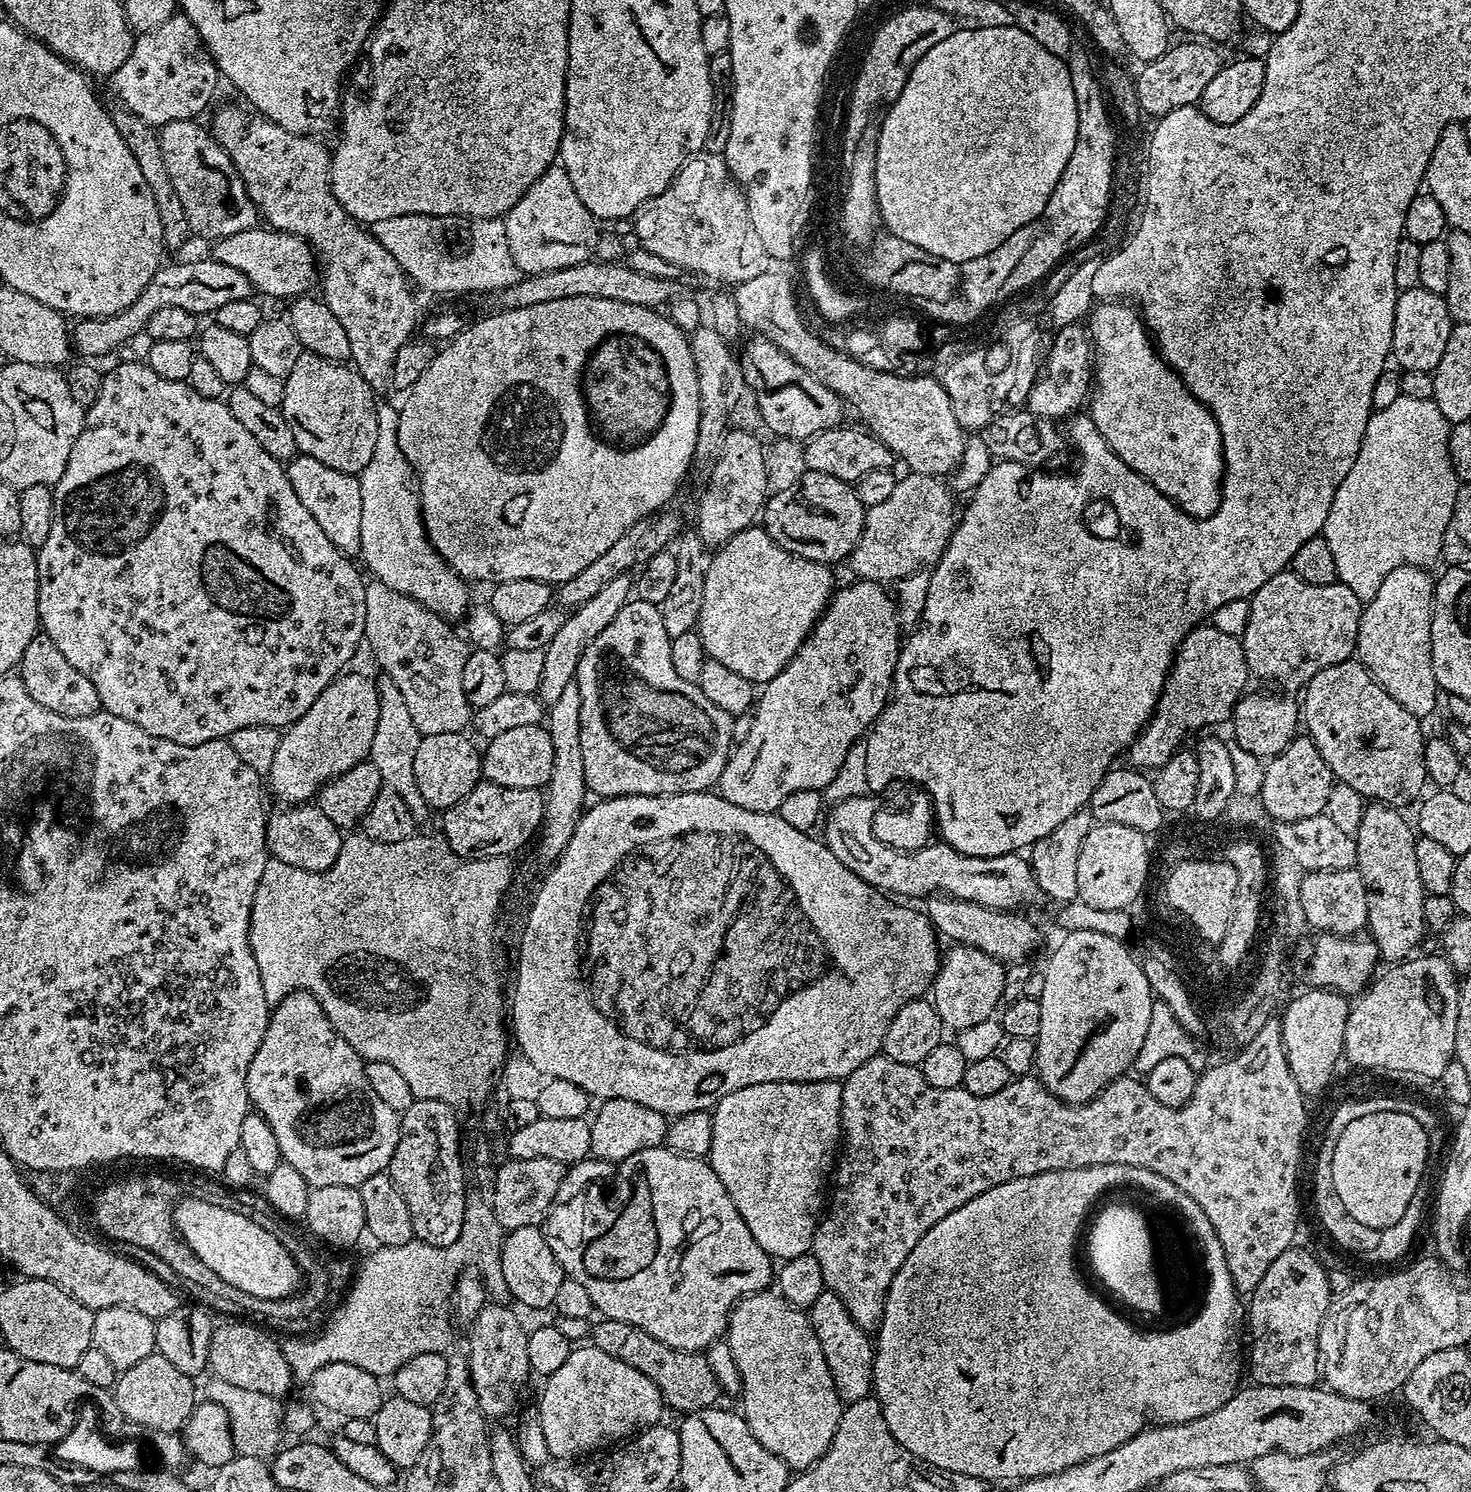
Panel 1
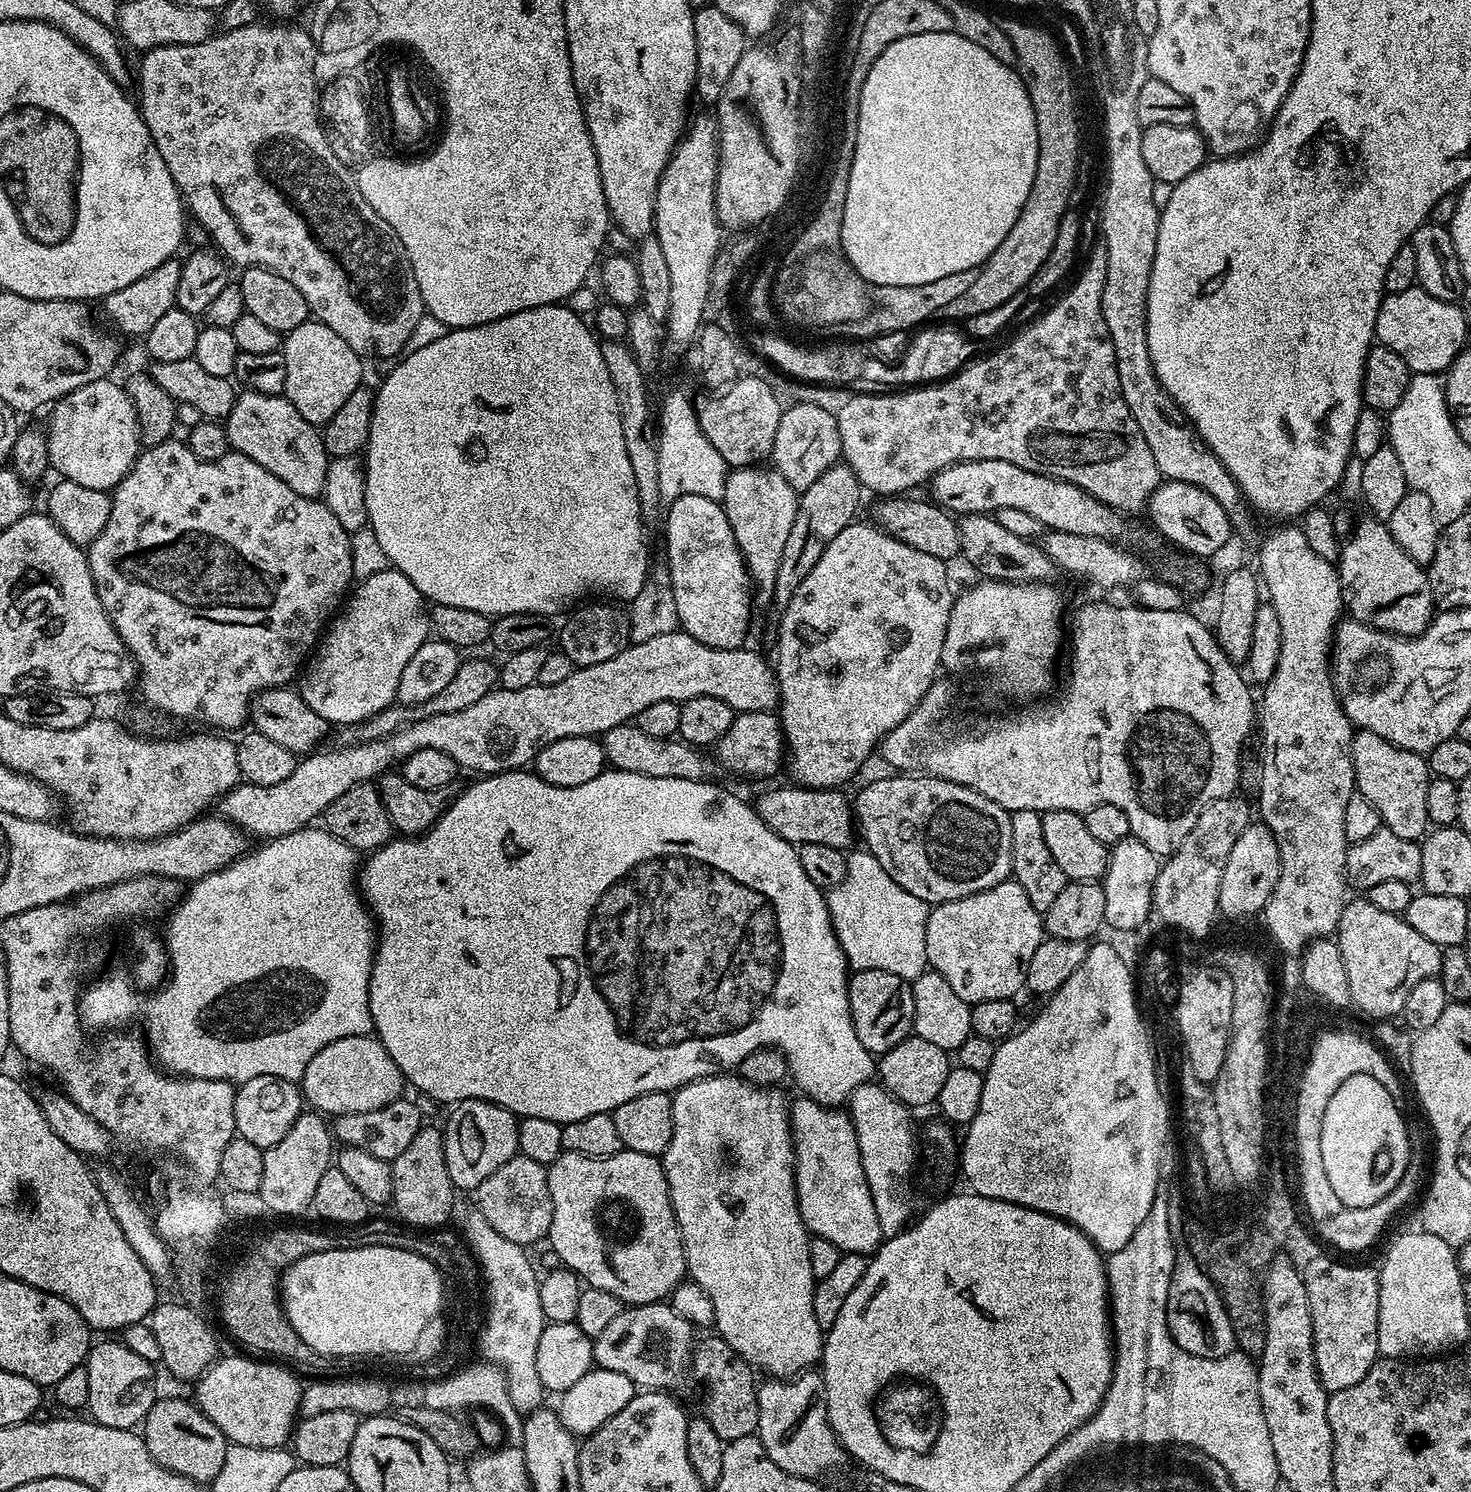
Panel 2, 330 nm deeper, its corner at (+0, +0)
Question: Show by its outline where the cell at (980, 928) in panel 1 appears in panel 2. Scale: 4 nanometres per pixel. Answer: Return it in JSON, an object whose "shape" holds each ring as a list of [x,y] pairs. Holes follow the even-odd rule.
{"shape":[[[772,788],[754,800],[754,807],[762,822],[786,842],[797,846],[821,844],[848,850],[854,836],[854,808],[840,790],[835,788]]]}

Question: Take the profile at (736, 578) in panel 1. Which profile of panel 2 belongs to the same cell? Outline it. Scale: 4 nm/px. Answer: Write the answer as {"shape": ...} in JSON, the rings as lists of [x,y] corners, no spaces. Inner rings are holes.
{"shape":[[[686,494],[682,498],[678,498],[674,503],[667,505],[666,515],[663,517],[664,524],[664,544],[668,547],[668,561],[666,567],[668,569],[668,577],[672,583],[674,590],[674,606],[678,610],[678,618],[680,619],[679,627],[683,631],[688,632],[694,638],[698,638],[698,642],[702,642],[706,646],[714,646],[722,650],[730,650],[731,648],[743,648],[748,636],[748,627],[752,624],[752,592],[754,593],[754,585],[751,576],[748,574],[748,568],[744,564],[744,555],[738,550],[736,539],[732,533],[730,522],[724,513],[724,506],[721,501],[711,500],[710,498],[702,498],[698,494]]]}

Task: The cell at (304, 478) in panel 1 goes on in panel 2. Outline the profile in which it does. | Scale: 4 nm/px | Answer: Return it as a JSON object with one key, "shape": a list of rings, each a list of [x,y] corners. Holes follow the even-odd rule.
{"shape":[[[241,391],[226,417],[226,427],[231,451],[241,452],[258,462],[258,466],[270,470],[274,478],[282,478],[294,494],[316,498],[323,493],[330,459],[324,449],[323,435],[317,425],[306,422],[306,418],[294,410],[287,396]]]}

